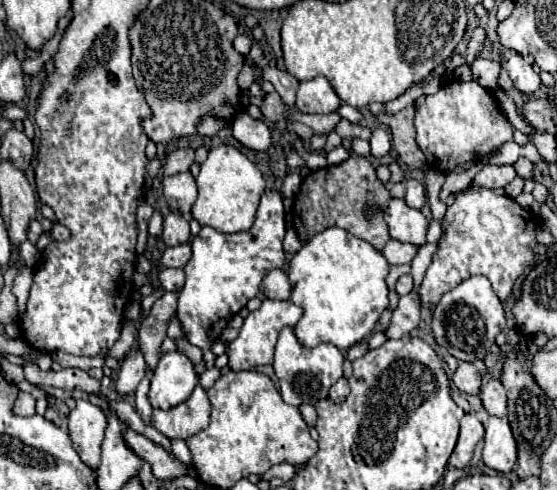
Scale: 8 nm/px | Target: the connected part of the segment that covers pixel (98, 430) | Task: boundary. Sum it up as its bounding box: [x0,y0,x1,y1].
[67,399,107,471]

